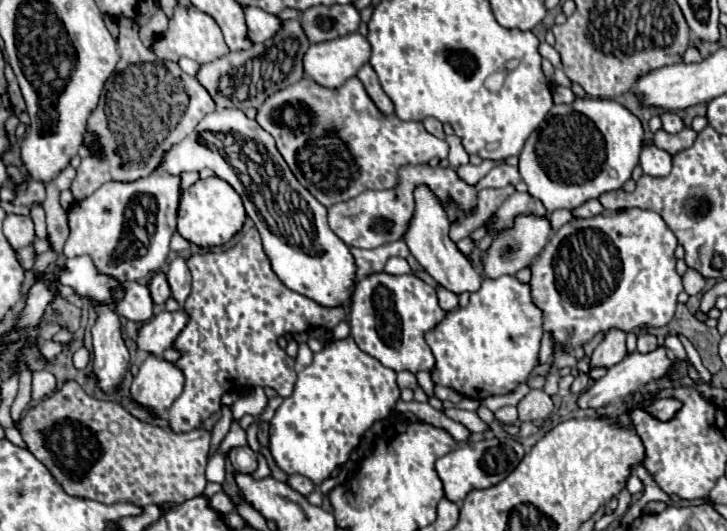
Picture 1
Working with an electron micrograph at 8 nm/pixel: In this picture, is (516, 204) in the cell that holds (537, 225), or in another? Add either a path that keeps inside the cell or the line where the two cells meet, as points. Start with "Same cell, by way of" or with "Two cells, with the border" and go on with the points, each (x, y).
Two cells, with the border (494, 232), (501, 231), (503, 227), (510, 227), (513, 224), (513, 219), (520, 214), (546, 215)

